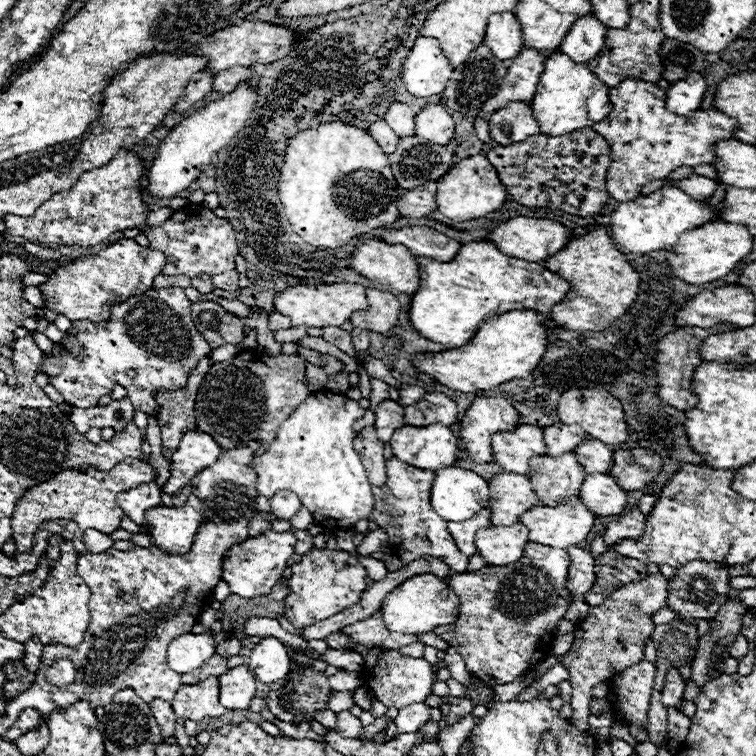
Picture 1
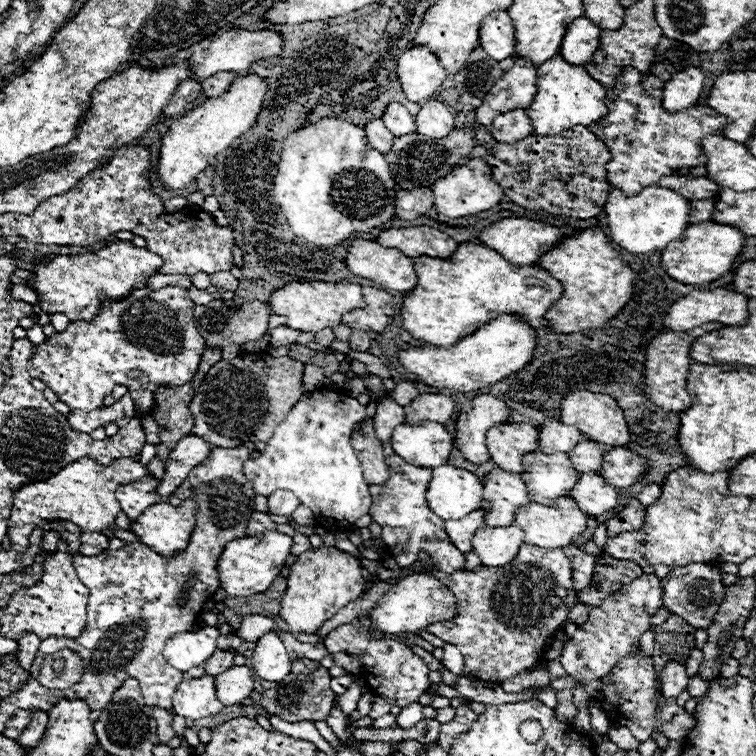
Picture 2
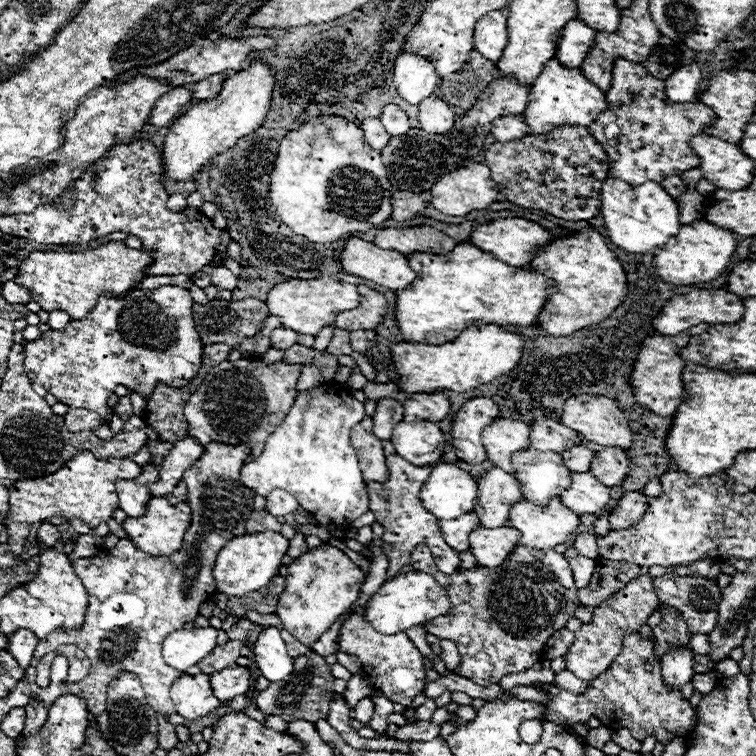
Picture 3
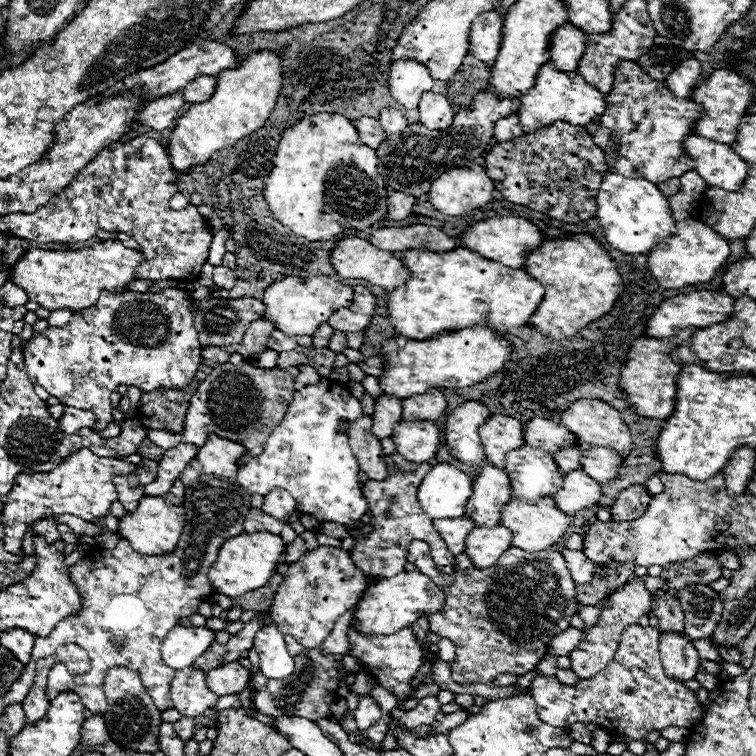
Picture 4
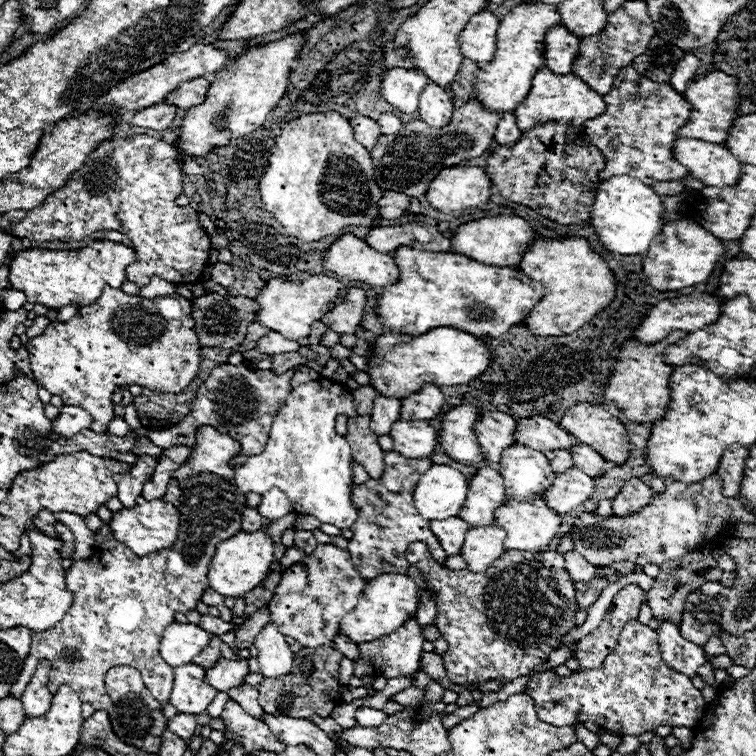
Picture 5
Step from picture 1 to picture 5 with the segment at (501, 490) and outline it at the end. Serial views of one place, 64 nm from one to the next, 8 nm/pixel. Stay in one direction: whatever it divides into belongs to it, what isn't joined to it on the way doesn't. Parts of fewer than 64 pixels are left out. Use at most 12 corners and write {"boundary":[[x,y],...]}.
{"boundary":[[490,466],[470,480],[458,514],[472,528],[492,526],[506,502],[504,478]]}

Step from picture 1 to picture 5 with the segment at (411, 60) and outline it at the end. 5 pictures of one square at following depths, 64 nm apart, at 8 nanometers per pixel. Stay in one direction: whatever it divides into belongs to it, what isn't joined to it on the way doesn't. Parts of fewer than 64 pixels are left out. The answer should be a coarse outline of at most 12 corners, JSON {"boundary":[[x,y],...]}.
{"boundary":[[390,68],[380,94],[400,112],[418,110],[432,80],[414,68]]}

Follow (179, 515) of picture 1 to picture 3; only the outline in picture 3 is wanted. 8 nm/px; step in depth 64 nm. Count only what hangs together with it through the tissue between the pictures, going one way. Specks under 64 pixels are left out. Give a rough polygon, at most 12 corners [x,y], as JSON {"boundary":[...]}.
{"boundary":[[154,498],[122,528],[138,548],[170,556],[192,520],[186,502]]}

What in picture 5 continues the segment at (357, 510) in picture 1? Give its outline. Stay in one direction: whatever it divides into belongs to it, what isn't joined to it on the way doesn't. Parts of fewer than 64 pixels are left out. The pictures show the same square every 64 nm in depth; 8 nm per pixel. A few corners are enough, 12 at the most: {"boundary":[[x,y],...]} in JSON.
{"boundary":[[306,382],[266,448],[240,492],[286,492],[298,514],[350,528],[352,452],[336,416],[352,394]]}

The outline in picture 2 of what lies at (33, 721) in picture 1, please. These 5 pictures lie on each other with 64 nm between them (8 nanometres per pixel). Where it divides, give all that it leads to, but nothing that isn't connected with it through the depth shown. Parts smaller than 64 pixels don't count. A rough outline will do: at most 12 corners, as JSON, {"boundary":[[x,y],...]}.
{"boundary":[[30,710],[16,712],[2,732],[16,740],[30,724]]}

